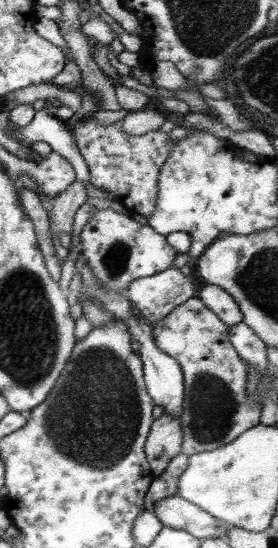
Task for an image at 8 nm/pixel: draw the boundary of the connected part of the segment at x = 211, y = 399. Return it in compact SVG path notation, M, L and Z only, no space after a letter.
M198 296L177 305L164 319L153 324L152 333L158 348L176 359L183 370L181 453L191 456L211 452L259 425L262 406L248 396L247 365L230 343L229 327Z

